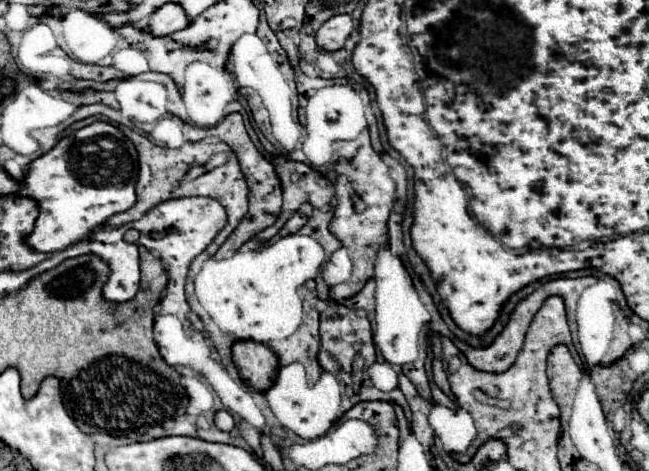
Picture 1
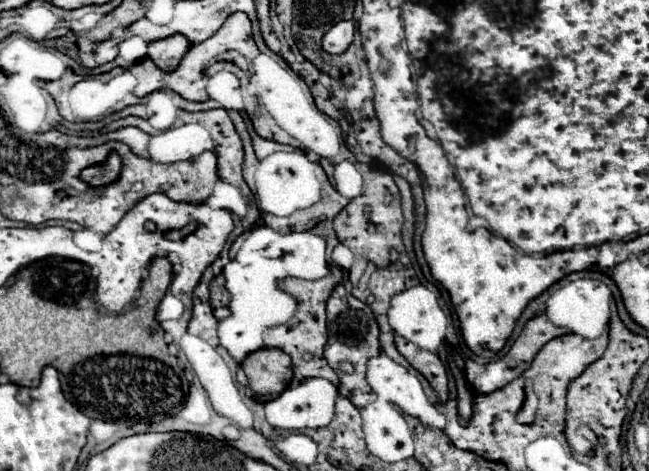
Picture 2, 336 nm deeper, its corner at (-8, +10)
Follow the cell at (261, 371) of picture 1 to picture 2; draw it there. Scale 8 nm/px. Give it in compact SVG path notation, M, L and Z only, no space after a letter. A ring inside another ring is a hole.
M258 349L250 353L242 369L248 377L248 385L258 395L280 395L292 381L290 357L280 349Z

